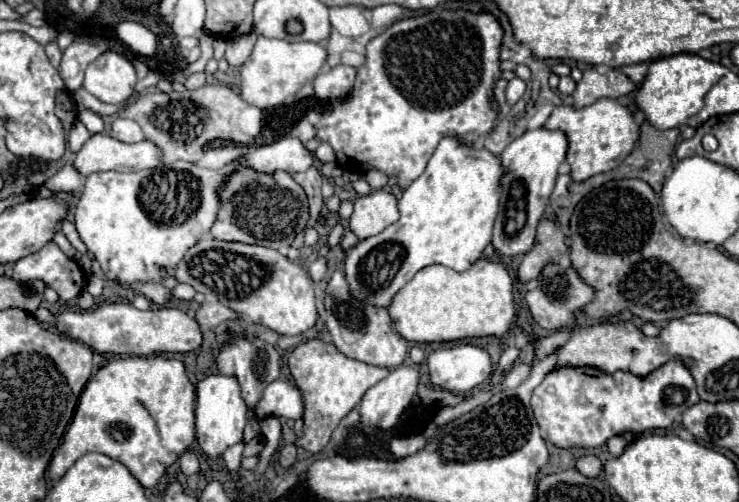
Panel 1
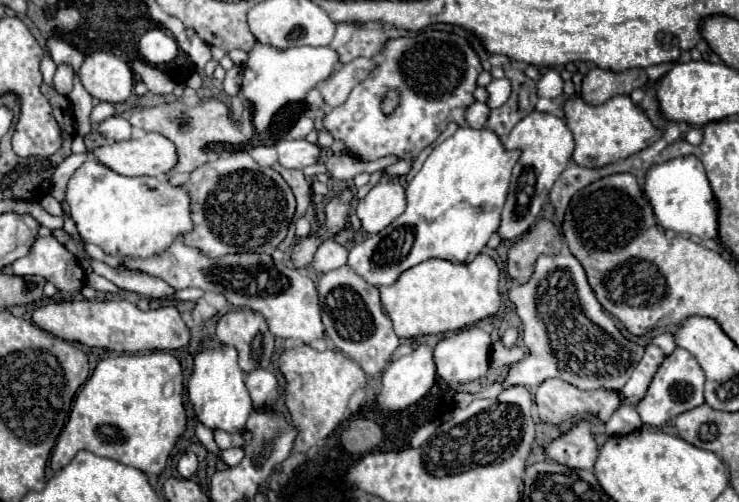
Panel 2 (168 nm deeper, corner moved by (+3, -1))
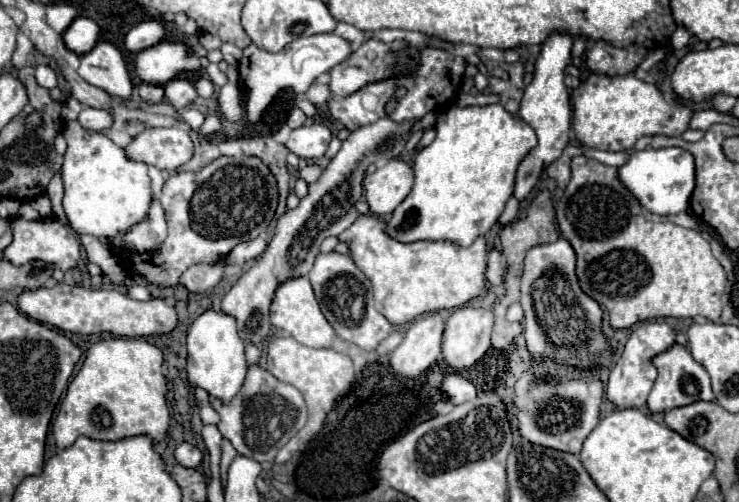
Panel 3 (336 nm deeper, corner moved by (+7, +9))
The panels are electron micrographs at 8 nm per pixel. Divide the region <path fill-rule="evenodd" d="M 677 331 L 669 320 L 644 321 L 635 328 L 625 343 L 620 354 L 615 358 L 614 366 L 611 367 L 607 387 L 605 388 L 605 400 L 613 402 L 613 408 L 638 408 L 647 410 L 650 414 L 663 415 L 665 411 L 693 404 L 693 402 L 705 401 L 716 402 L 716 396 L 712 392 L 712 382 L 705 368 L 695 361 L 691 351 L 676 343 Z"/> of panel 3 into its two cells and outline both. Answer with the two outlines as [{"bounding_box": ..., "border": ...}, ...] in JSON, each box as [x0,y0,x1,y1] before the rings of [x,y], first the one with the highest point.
[{"bounding_box":[605,320,677,410],"border":[[[669,320],[644,321],[635,328],[625,343],[620,354],[615,358],[614,366],[611,367],[607,387],[605,388],[605,400],[613,402],[613,408],[638,408],[645,410],[649,393],[653,389],[658,371],[652,363],[652,358],[666,352],[668,348],[676,344],[677,331]]]},{"bounding_box":[645,343,716,415],"border":[[[676,343],[666,352],[654,356],[652,363],[658,371],[658,376],[645,407],[650,414],[657,415],[655,412],[659,412],[659,415],[663,415],[665,411],[672,410],[672,408],[687,406],[698,401],[716,402],[709,373],[699,362],[695,361],[691,351],[684,346]]]}]

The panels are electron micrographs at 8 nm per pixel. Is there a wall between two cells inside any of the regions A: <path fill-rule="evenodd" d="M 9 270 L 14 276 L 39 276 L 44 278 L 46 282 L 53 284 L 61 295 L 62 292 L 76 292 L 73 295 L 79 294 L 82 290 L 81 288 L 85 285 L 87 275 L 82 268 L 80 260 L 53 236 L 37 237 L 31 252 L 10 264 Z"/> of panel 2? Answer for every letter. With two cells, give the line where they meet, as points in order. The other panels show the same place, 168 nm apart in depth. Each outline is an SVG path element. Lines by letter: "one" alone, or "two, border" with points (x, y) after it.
A: one

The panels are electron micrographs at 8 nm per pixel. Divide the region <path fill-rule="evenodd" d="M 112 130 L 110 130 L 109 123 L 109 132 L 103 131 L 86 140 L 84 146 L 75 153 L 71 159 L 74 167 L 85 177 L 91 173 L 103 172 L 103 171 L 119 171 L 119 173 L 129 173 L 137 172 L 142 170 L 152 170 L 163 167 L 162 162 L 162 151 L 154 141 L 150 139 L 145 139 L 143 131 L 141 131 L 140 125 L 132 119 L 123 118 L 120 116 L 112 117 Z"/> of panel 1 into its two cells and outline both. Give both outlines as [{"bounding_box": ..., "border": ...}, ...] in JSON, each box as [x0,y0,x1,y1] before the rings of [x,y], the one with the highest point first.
[{"bounding_box":[109,115,144,144],"border":[[[118,115],[112,117],[111,121],[114,121],[114,123],[112,123],[112,130],[110,130],[109,123],[109,132],[118,141],[132,144],[144,140],[144,133],[136,121]]]},{"bounding_box":[71,131,163,177],"border":[[[106,131],[91,135],[80,151],[73,155],[71,161],[84,177],[91,173],[103,171],[129,173],[163,167],[162,151],[154,141],[144,138],[138,143],[122,143],[111,136],[110,132]]]}]

